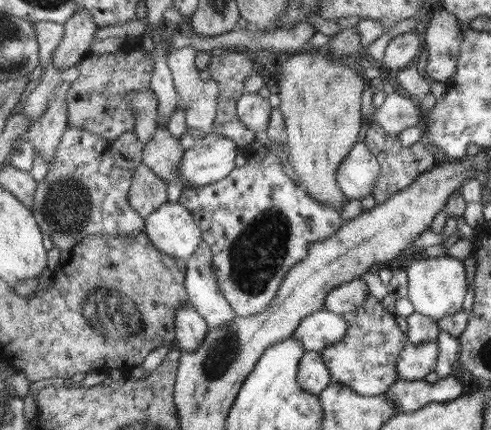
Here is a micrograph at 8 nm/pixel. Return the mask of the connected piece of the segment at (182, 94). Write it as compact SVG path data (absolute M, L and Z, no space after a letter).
M192 45L184 48L172 49L167 59L167 65L172 70L172 78L180 104L186 104L185 121L188 127L197 128L205 133L213 131L214 119L217 111L217 87L213 79L202 80L199 70L195 66L198 50Z

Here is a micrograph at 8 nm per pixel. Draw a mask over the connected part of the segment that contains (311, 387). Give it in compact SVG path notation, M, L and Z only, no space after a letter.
M305 352L298 368L298 383L302 389L319 395L332 382L330 374L320 352Z

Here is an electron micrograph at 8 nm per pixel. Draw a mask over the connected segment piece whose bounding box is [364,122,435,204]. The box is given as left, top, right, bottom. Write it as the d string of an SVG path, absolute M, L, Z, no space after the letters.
M372 122L366 136L364 143L370 148L372 155L376 156L378 163L380 163L380 176L374 190L371 190L372 196L376 200L376 204L383 203L390 196L395 195L396 192L408 187L412 181L420 174L428 171L435 164L434 156L430 146L425 142L418 142L411 146L402 146L402 142L398 136L388 136L384 132L384 128L380 124Z

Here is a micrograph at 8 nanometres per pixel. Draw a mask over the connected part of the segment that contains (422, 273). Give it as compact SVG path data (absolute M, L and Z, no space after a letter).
M463 255L446 257L428 257L415 260L407 266L408 299L420 315L441 320L444 316L463 310L463 302L467 293L466 269Z

